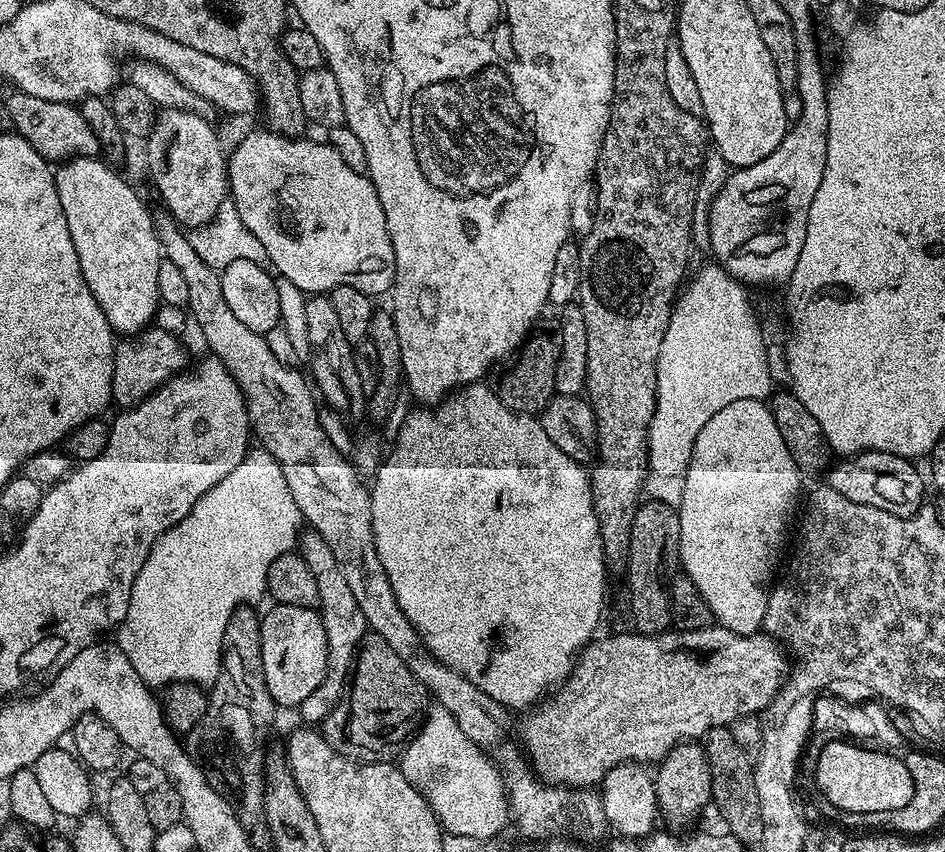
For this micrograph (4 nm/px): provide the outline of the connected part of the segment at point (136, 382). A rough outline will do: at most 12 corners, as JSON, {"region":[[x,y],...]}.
{"region":[[155,326],[121,339],[112,404],[135,406],[189,367]]}

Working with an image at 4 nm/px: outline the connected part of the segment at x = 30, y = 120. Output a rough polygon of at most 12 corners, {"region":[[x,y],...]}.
{"region":[[19,90],[6,101],[11,131],[41,158],[100,156],[76,104]]}

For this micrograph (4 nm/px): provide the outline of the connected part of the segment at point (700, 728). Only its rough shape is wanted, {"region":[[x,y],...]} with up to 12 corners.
{"region":[[629,630],[525,715],[549,785],[659,762],[784,687],[763,631]]}

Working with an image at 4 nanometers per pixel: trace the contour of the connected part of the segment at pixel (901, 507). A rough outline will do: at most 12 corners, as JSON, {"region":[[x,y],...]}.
{"region":[[863,451],[833,463],[826,484],[895,516],[925,507],[909,457]]}

